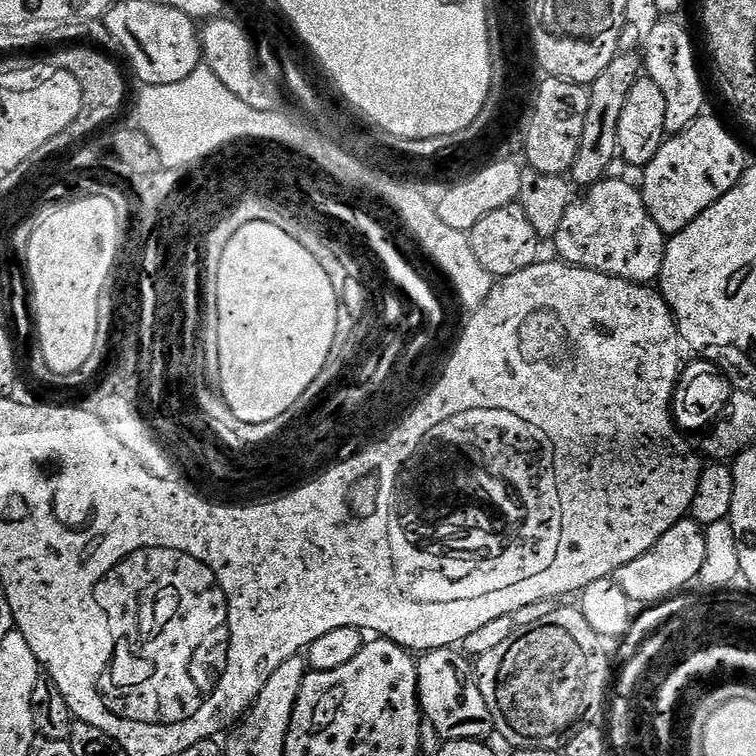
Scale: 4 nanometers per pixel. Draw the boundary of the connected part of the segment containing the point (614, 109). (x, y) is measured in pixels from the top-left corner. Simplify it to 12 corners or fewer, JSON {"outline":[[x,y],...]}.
{"outline":[[620,52],[591,84],[570,173],[587,190],[618,160],[618,122],[641,72]]}

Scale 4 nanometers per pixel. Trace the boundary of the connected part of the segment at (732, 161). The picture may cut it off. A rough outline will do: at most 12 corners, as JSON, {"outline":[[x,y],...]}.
{"outline":[[711,114],[644,165],[666,234],[730,194],[749,164]]}

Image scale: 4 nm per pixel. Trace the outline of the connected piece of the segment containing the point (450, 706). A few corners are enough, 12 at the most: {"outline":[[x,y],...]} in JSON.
{"outline":[[469,657],[416,660],[420,710],[441,741],[487,741],[490,706]]}

